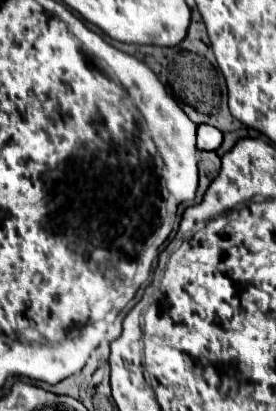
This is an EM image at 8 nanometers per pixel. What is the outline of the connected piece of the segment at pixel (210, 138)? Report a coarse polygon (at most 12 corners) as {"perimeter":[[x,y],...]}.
{"perimeter":[[198,125],[198,149],[216,151],[222,133],[212,125]]}

